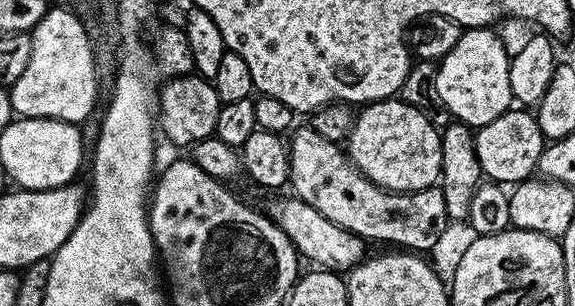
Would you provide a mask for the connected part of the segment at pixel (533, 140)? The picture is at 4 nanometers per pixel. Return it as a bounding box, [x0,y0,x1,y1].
[475,107,547,183]

